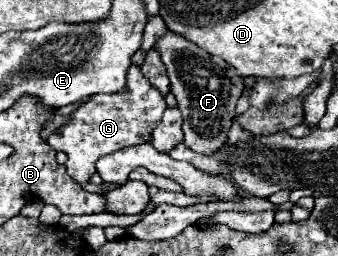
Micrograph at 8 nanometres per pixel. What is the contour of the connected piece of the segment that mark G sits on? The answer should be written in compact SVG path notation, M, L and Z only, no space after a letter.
M130 66L128 92L124 92L124 94L96 94L90 102L82 104L72 114L72 120L66 126L56 130L48 138L48 144L54 150L62 150L68 154L68 164L66 164L68 174L78 184L86 184L86 182L90 182L90 176L96 172L94 164L100 156L112 154L112 152L122 150L126 146L148 142L154 126L162 118L164 108L166 108L164 96L142 76L138 66Z

